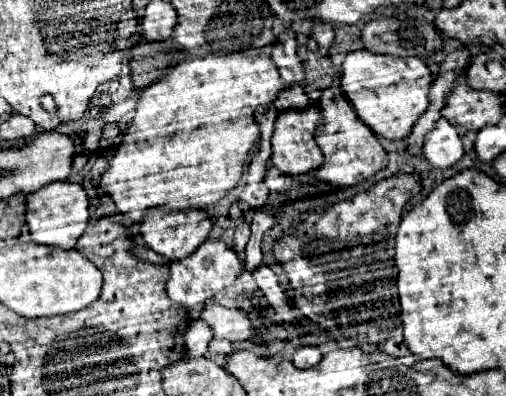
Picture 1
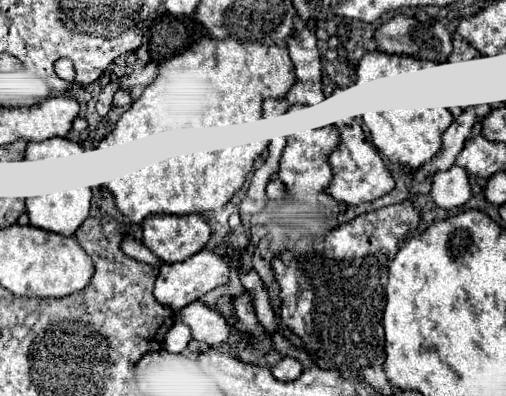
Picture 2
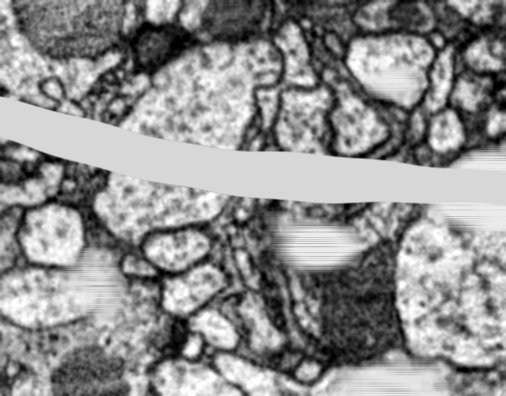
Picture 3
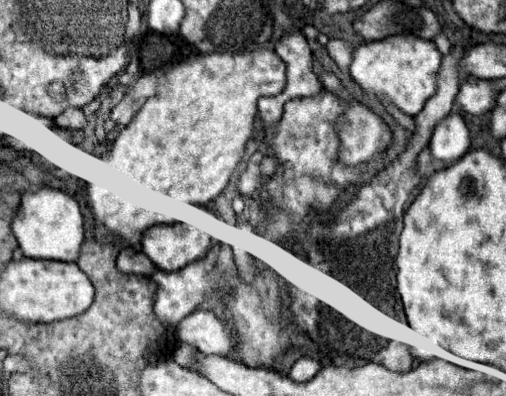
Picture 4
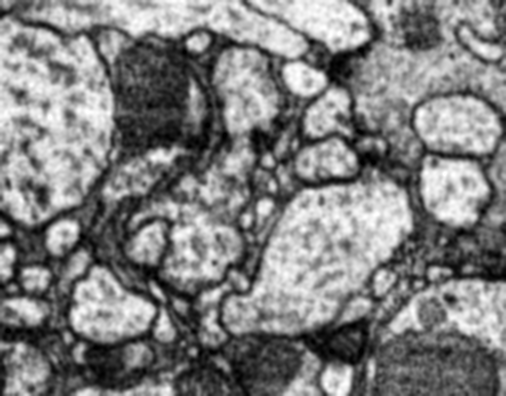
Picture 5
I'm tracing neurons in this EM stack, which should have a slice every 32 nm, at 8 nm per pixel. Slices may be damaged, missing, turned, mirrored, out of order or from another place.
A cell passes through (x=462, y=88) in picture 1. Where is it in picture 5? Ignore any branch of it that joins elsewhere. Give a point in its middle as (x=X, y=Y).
(x=35, y=278)

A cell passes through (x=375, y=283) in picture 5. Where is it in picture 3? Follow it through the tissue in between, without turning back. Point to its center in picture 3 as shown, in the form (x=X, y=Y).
(x=118, y=106)

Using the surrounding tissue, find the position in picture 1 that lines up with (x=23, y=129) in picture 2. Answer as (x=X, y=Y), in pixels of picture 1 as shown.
(x=20, y=176)

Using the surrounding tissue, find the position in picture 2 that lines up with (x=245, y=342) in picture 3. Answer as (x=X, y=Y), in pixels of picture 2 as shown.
(x=228, y=336)

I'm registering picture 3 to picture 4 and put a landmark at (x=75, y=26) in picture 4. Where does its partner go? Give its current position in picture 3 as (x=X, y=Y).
(x=70, y=30)

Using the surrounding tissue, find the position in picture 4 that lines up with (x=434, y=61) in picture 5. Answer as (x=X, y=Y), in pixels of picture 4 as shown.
(x=72, y=351)

